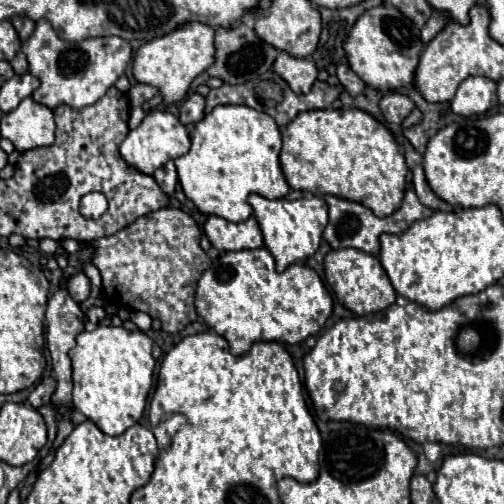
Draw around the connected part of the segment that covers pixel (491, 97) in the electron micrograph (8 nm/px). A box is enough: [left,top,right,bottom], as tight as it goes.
[452,77,498,117]

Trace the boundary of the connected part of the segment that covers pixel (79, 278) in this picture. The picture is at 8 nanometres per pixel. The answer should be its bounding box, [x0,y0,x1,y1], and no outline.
[66,273,90,303]

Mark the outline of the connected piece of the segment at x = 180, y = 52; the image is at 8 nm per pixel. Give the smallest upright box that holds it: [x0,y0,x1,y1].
[132,23,214,105]

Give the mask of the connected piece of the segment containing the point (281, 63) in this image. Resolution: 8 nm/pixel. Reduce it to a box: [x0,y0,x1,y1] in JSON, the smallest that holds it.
[274,53,318,93]

